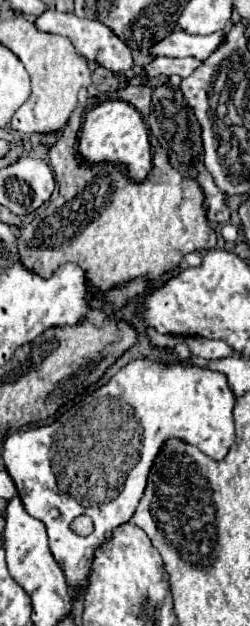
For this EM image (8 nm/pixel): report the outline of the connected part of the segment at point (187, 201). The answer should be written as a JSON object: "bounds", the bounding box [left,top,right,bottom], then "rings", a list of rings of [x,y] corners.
{"bounds":[17,84,217,294],"rings":[[[129,84],[113,94],[91,98],[87,88],[80,89],[78,106],[67,126],[47,148],[57,180],[57,196],[47,202],[47,208],[41,214],[35,214],[35,218],[29,224],[23,224],[17,232],[19,260],[27,270],[41,278],[51,278],[61,264],[75,262],[85,272],[89,292],[101,294],[125,286],[135,278],[155,282],[165,272],[175,270],[185,254],[215,248],[217,234],[207,224],[207,212],[203,212],[203,190],[197,180],[187,180],[171,168],[163,148],[157,148],[153,170],[143,182],[131,182],[113,164],[83,164],[77,158],[75,144],[85,110],[115,96],[133,104],[141,114],[147,114],[151,92],[153,88],[149,86]]]}

